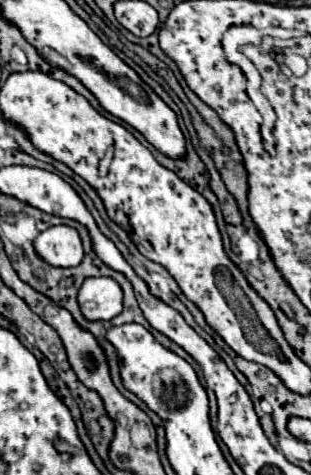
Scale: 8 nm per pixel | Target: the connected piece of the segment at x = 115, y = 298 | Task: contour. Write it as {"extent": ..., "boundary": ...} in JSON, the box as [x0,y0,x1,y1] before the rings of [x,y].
{"extent":[77,277,123,321],"boundary":[[[89,277],[79,289],[77,301],[87,321],[111,321],[123,309],[123,291],[109,277]]]}

